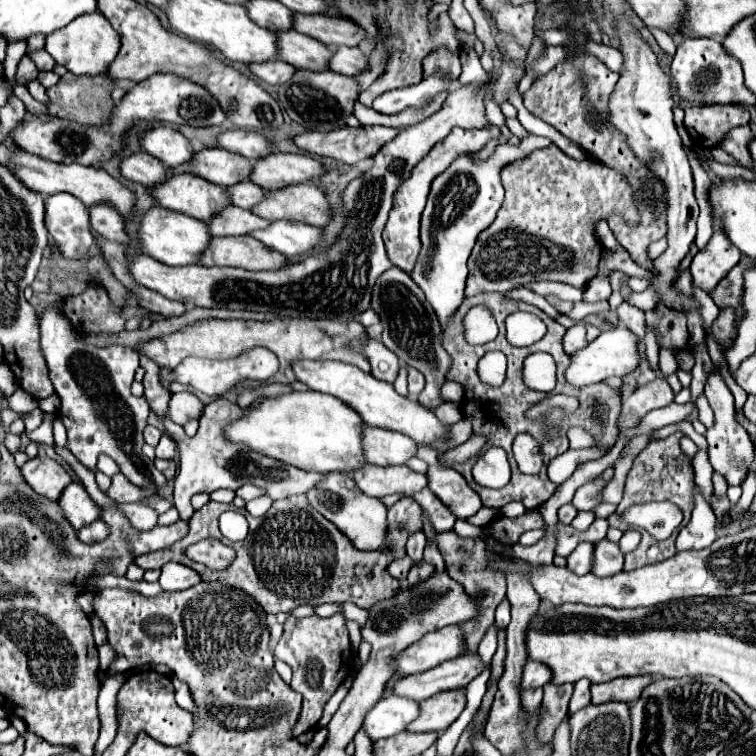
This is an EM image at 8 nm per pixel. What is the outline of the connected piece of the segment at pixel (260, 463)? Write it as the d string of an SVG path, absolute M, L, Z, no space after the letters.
M140 355L140 365L146 369L144 375L144 397L152 409L152 413L160 419L160 423L164 425L164 431L168 431L174 441L178 443L178 451L180 451L180 465L178 465L178 473L174 479L174 505L180 513L180 519L188 519L188 501L194 493L212 493L216 489L238 489L246 483L258 485L266 489L266 495L270 495L274 501L276 499L284 499L288 495L300 495L306 493L312 485L316 485L320 479L324 479L322 473L308 473L302 471L298 467L292 467L288 463L282 463L278 459L272 457L264 457L258 451L252 451L248 445L244 443L230 443L228 437L224 435L224 429L246 415L246 411L240 411L238 405L224 401L224 399L216 399L214 403L206 405L204 415L200 419L200 429L194 437L186 437L182 427L172 423L166 417L166 409L168 409L168 401L170 401L170 393L158 383L158 365L150 359L146 359L146 355Z

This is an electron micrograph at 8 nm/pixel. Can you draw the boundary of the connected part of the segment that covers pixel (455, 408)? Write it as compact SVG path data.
M444 403L438 409L434 409L434 413L446 425L454 425L454 423L458 423L464 417L464 413L460 409L460 403Z

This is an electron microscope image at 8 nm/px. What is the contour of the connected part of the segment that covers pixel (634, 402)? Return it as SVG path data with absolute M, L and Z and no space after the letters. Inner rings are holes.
M654 379L652 383L638 387L632 395L624 397L622 415L618 417L620 419L618 429L622 431L622 429L636 427L648 411L666 407L672 403L672 399L674 399L674 393L664 379Z

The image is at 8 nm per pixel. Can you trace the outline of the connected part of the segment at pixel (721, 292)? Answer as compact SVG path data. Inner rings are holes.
M742 257L742 261L730 269L730 273L718 283L718 287L712 291L712 299L718 307L734 307L736 309L736 325L742 319L742 307L740 307L740 299L742 299L742 291L744 291L744 279L742 279L742 271L746 267L754 267L752 259Z

